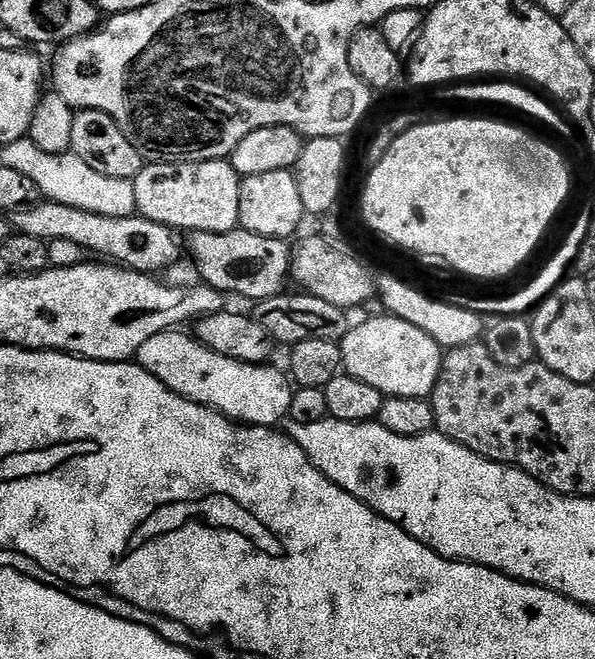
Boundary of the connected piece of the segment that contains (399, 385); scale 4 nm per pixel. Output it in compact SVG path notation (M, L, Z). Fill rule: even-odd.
M379 314L373 320L364 320L360 325L349 327L343 340L339 341L344 355L347 375L367 382L374 390L383 392L385 397L402 398L431 397L438 382L442 349L418 326L402 322L402 318L391 314Z

